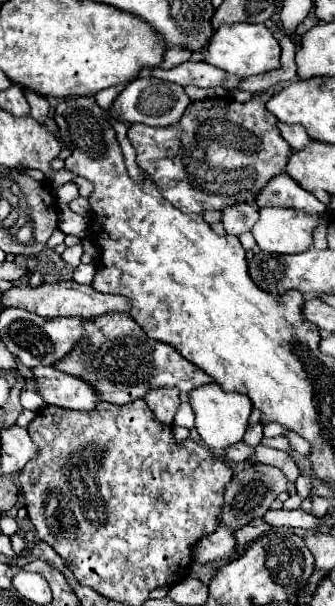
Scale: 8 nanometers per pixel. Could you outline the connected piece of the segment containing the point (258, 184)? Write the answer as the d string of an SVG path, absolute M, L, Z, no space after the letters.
M264 91L256 93L248 103L192 101L176 125L162 129L134 123L128 129L128 139L138 153L136 163L182 213L222 211L238 203L256 201L272 177L286 173L292 155L290 145L276 127L278 119L266 109L270 97L272 93Z

